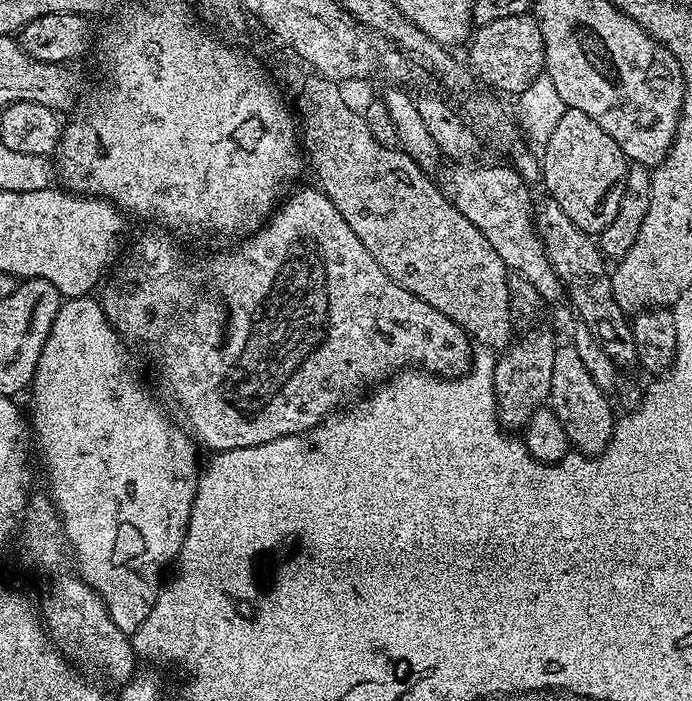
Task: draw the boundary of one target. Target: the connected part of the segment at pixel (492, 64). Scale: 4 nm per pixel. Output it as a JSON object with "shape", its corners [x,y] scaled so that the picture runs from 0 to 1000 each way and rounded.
{"shape":[[[763,20],[720,26],[707,34],[692,36],[675,68],[678,86],[675,90],[681,101],[686,107],[688,103],[694,107],[697,118],[707,120],[723,131],[741,131],[741,134],[757,131],[760,123],[766,123],[766,117],[776,114],[788,101],[786,61],[780,36]]]}

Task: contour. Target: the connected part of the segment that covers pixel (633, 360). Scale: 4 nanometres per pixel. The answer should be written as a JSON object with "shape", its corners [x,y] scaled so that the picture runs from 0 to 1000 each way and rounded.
{"shape":[[[790,277],[770,278],[769,315],[775,318],[775,332],[786,348],[786,361],[792,364],[795,379],[815,408],[819,432],[827,432],[838,449],[837,458],[858,476],[892,526],[916,522],[921,518],[921,495],[913,466],[905,447],[887,427],[882,382],[863,344],[829,322],[829,317],[818,311],[818,300],[812,300],[812,294],[806,294],[806,288],[801,288],[801,282]]]}

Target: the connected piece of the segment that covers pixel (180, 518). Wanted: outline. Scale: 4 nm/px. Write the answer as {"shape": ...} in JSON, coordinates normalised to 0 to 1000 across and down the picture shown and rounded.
{"shape":[[[132,421],[107,422],[94,427],[87,435],[82,452],[78,454],[77,468],[61,494],[59,508],[55,511],[52,532],[49,532],[43,549],[46,559],[46,616],[52,621],[52,633],[58,638],[58,650],[64,655],[64,673],[69,678],[69,696],[81,729],[85,732],[91,748],[92,763],[98,766],[98,775],[104,779],[110,809],[116,822],[127,832],[139,846],[149,853],[159,870],[159,882],[165,882],[165,893],[171,899],[186,904],[197,902],[199,893],[217,876],[223,859],[228,853],[234,837],[231,820],[237,809],[247,806],[259,795],[260,780],[266,772],[266,763],[272,756],[272,740],[277,718],[283,709],[283,688],[286,683],[286,662],[283,668],[285,635],[264,609],[247,605],[237,595],[237,588],[220,572],[220,565],[202,549],[199,538],[191,532],[185,521],[185,508],[179,504],[181,492],[176,481],[153,454],[150,439],[143,427]]]}

